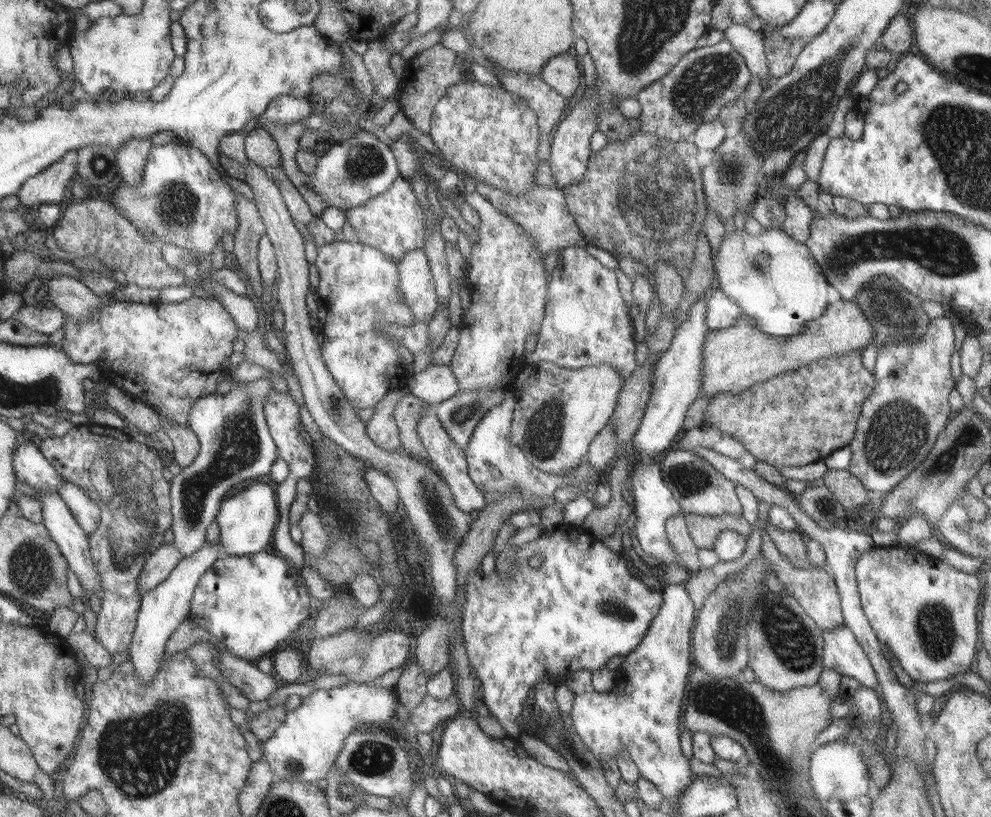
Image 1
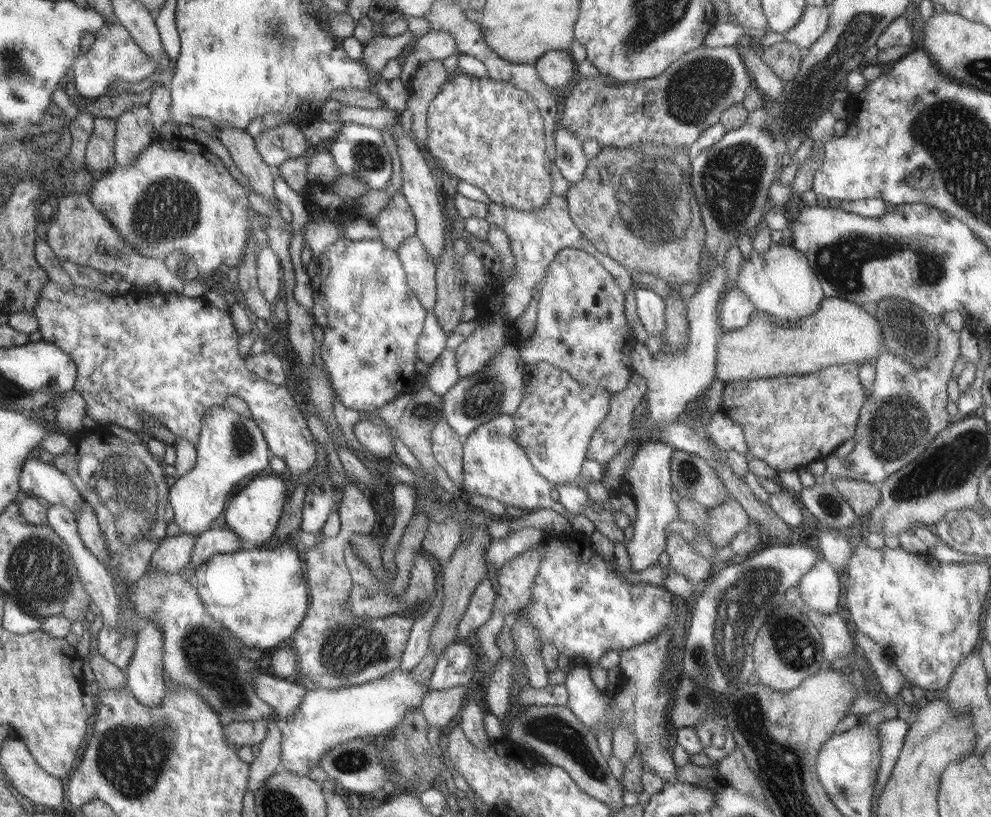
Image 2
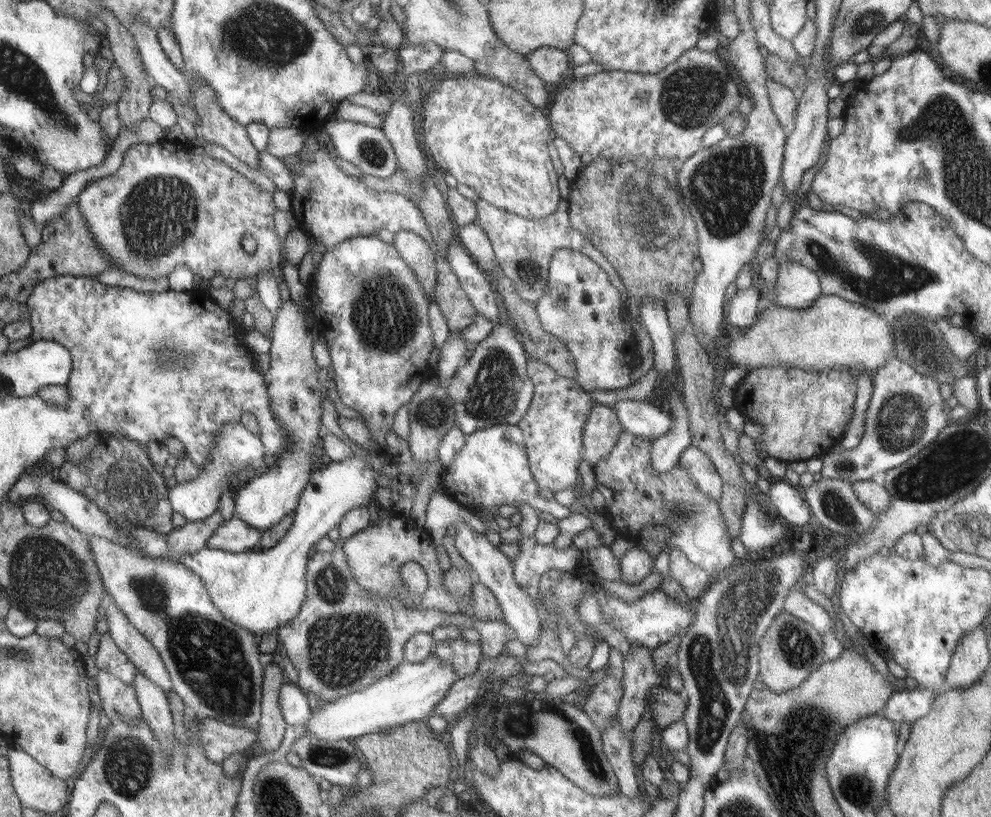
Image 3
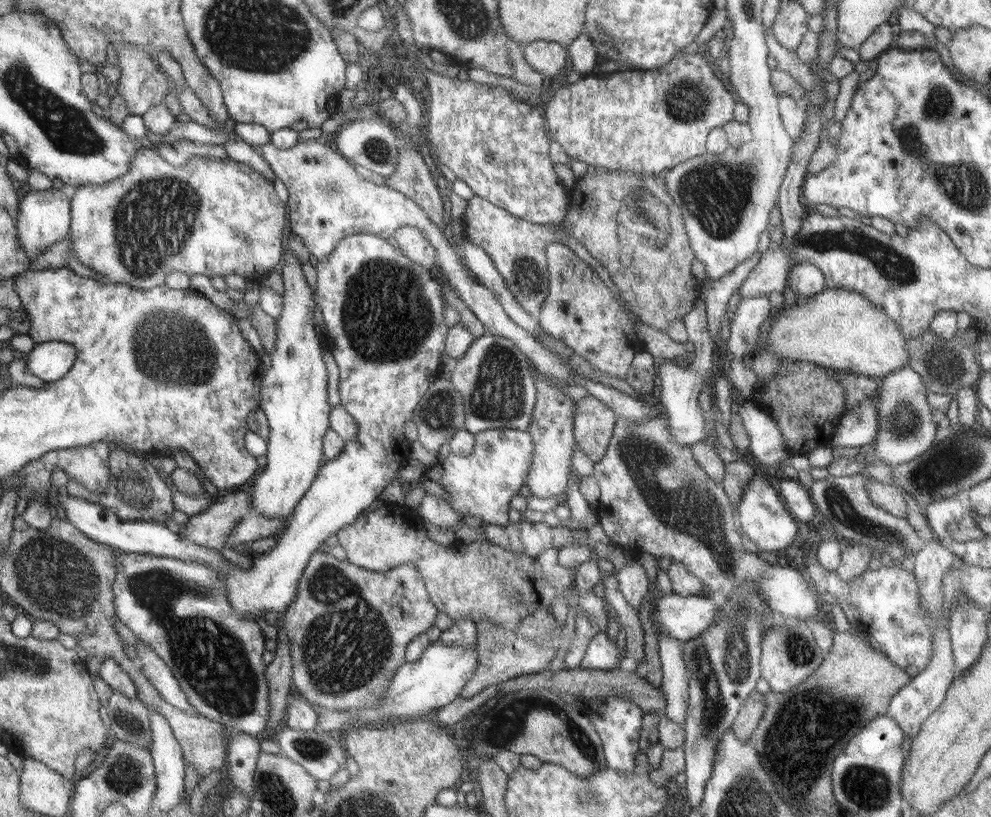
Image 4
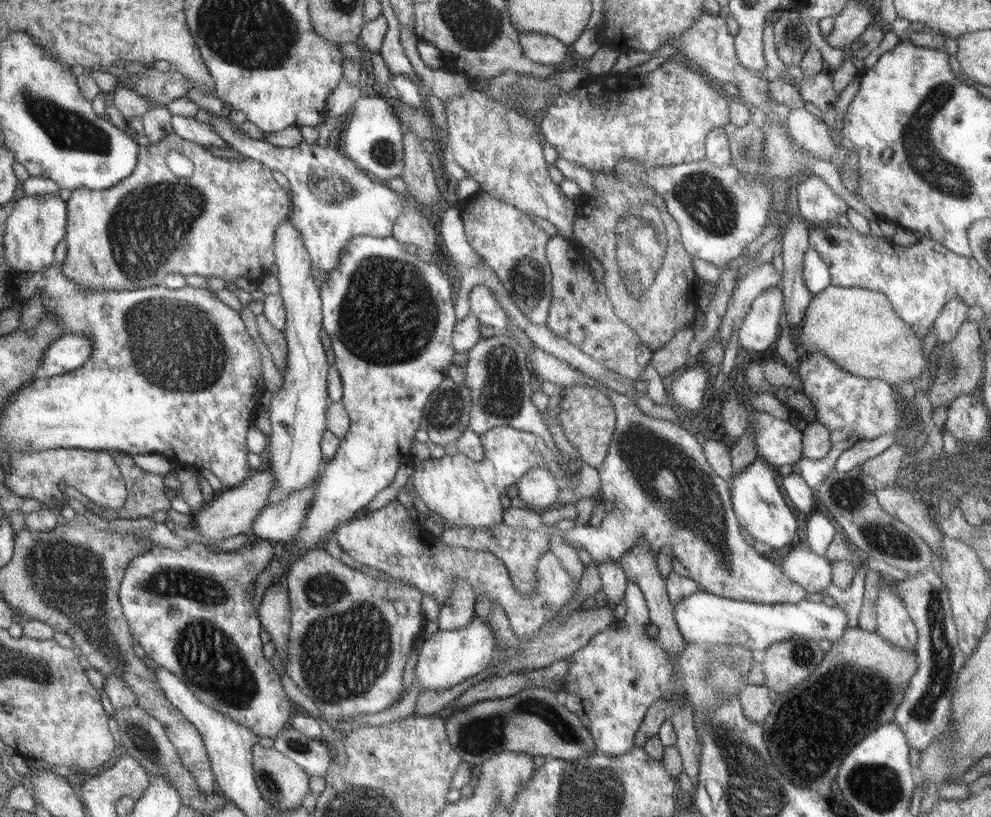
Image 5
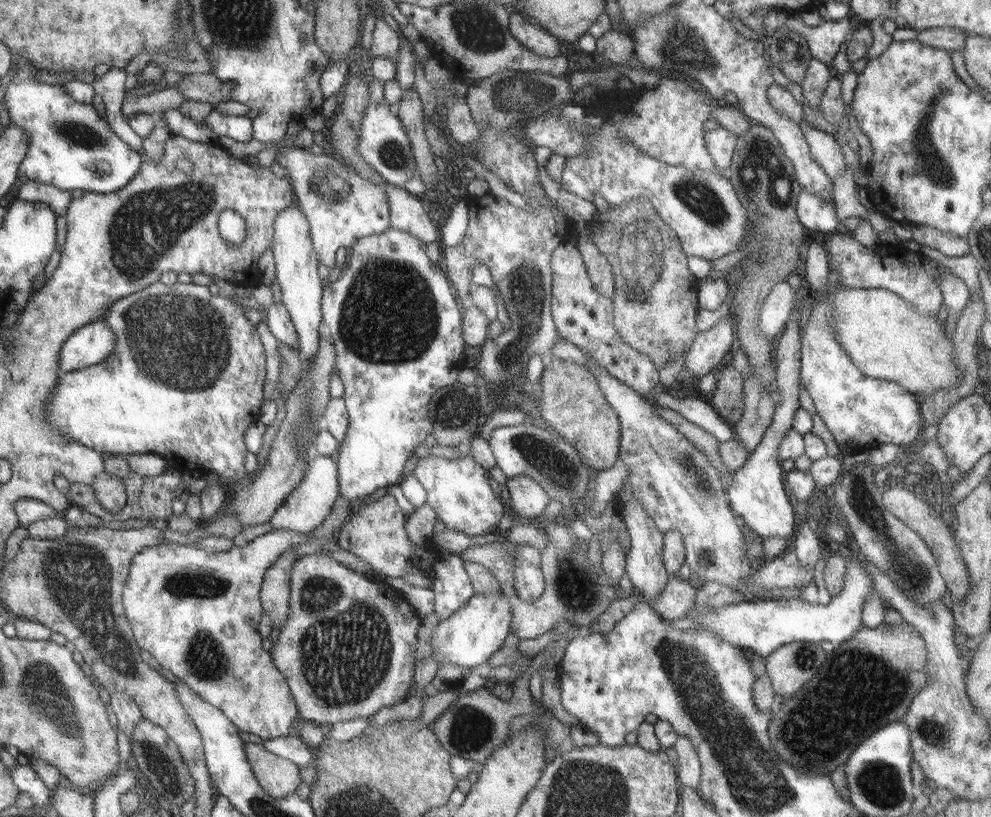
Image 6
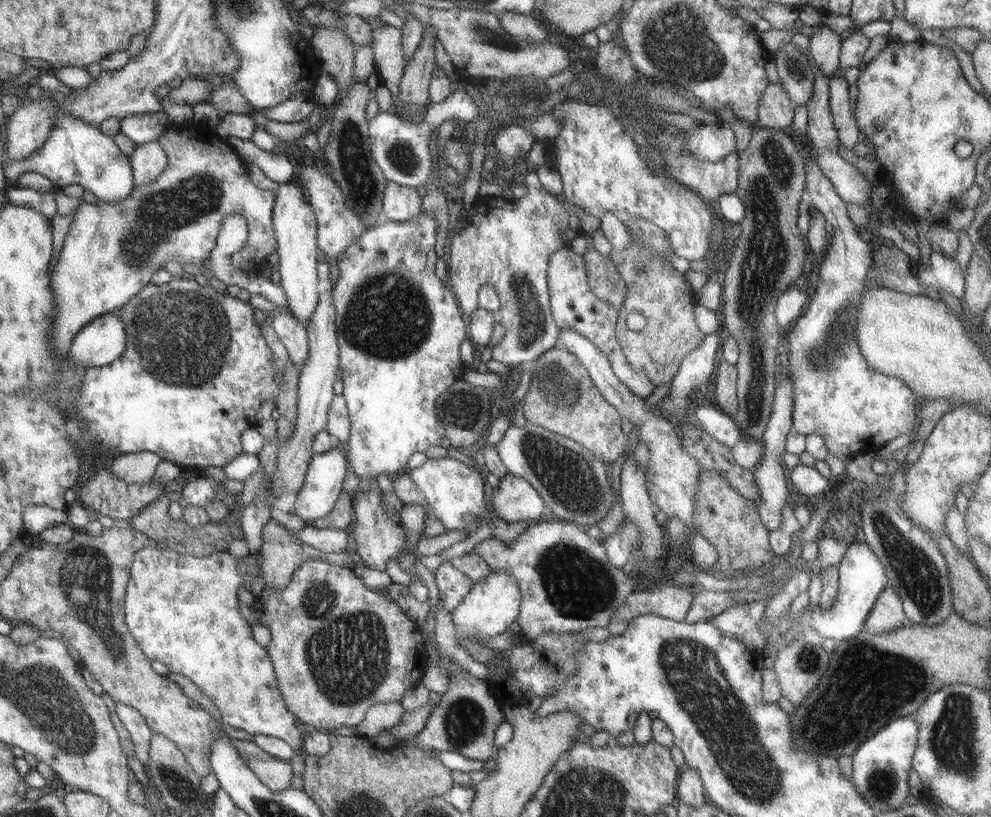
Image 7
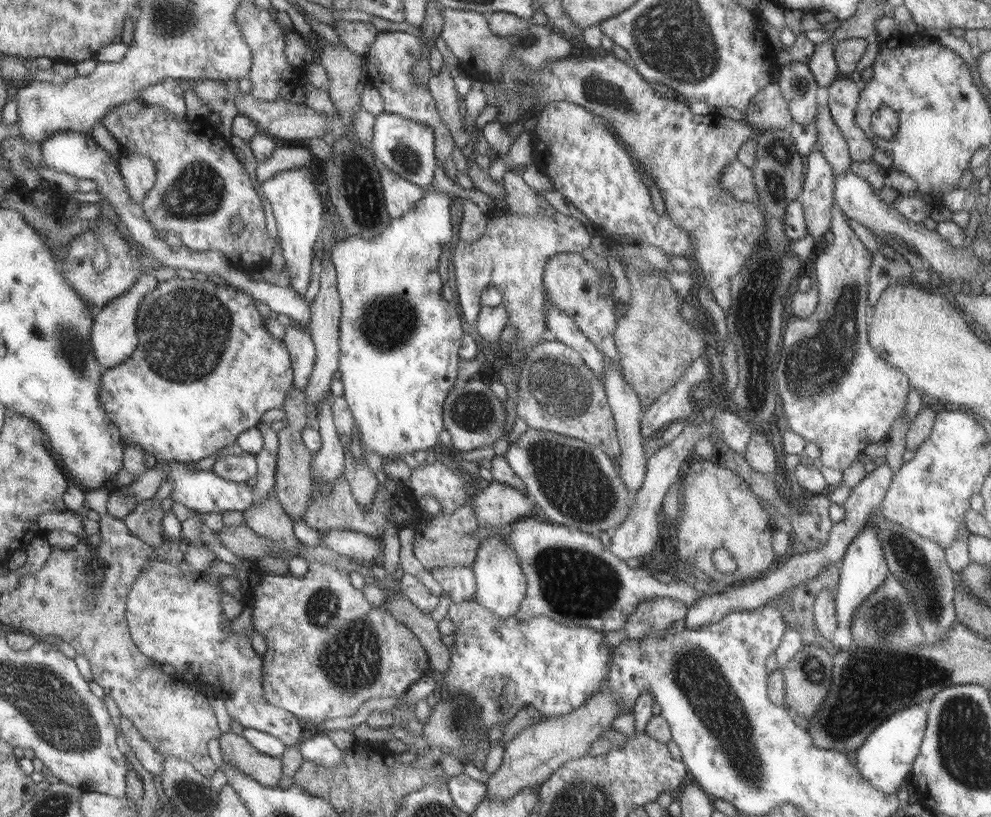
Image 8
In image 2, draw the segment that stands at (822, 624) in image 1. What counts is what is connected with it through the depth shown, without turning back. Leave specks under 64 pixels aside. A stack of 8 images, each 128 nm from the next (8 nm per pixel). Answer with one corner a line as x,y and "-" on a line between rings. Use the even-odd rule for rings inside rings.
818,560
818,564
798,584
804,604
822,614
836,613
842,594
841,580
830,563
827,560

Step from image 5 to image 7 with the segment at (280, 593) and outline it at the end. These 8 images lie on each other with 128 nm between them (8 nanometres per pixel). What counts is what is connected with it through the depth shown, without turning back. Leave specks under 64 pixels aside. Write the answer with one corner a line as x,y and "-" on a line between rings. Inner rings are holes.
270,519
263,528
260,570
269,589
284,588
294,579
301,565
310,560
324,560
325,552
300,542
283,524

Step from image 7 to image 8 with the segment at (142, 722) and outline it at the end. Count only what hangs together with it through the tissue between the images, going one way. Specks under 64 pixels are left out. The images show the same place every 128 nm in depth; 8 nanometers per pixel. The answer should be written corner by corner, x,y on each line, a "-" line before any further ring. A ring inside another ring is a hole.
121,716
120,726
124,738
132,752
138,758
138,762
153,774
155,778
163,774
163,756
156,752
147,740
140,734
140,731
125,716

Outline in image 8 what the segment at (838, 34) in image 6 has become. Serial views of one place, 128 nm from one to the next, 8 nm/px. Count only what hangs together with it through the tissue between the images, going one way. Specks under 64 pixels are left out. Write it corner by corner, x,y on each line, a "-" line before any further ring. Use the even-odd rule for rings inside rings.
824,41
815,48
807,65
816,80
818,87
830,87
838,78
837,59
834,56
836,43

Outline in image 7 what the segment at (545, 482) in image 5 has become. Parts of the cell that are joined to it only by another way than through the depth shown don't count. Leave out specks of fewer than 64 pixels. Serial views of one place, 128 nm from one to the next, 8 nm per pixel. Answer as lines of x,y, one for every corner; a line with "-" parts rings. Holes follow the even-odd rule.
508,474
492,494
492,509
506,522
538,521
547,510
542,496
530,482

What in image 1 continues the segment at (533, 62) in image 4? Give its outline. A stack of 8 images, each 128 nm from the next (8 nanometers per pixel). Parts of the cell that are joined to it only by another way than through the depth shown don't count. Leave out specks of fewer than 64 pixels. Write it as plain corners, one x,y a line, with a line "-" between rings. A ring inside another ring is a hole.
564,53
553,56
539,76
562,96
572,96
580,86
580,68
574,54

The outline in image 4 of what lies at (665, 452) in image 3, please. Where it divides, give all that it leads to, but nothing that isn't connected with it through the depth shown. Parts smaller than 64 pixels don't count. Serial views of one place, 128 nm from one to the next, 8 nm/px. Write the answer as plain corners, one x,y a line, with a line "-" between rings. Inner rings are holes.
698,300
698,308
690,312
684,320
688,333
688,341
694,343
694,356
685,366
684,364
675,365
670,358
656,359
656,370
658,380
660,380
660,403
659,408
667,420
666,426
670,429
672,438
680,446
692,446
698,441
706,439
706,421
704,421
704,411
698,402
701,388
704,381
711,376
714,361
712,357
718,353
714,340
711,340
707,329
707,314
704,300

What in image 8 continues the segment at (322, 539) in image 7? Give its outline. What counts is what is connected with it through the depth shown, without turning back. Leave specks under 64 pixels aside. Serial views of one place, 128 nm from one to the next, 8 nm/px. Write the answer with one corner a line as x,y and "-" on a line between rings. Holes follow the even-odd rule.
348,530
323,531
323,541
319,545
358,563
363,560
370,563
383,554
383,544
374,537

